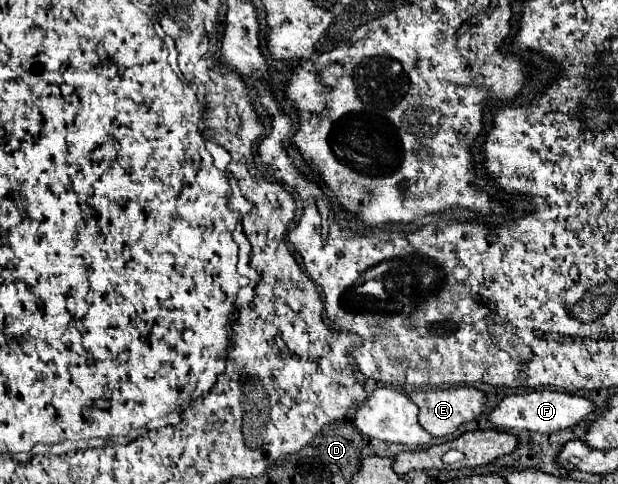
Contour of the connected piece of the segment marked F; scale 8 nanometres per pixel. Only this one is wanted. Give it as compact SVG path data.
M536 390L532 394L516 394L506 396L492 408L488 414L488 422L496 428L512 428L512 430L532 430L532 432L558 432L566 430L580 420L584 420L594 410L594 404L582 396L566 394L558 390Z

